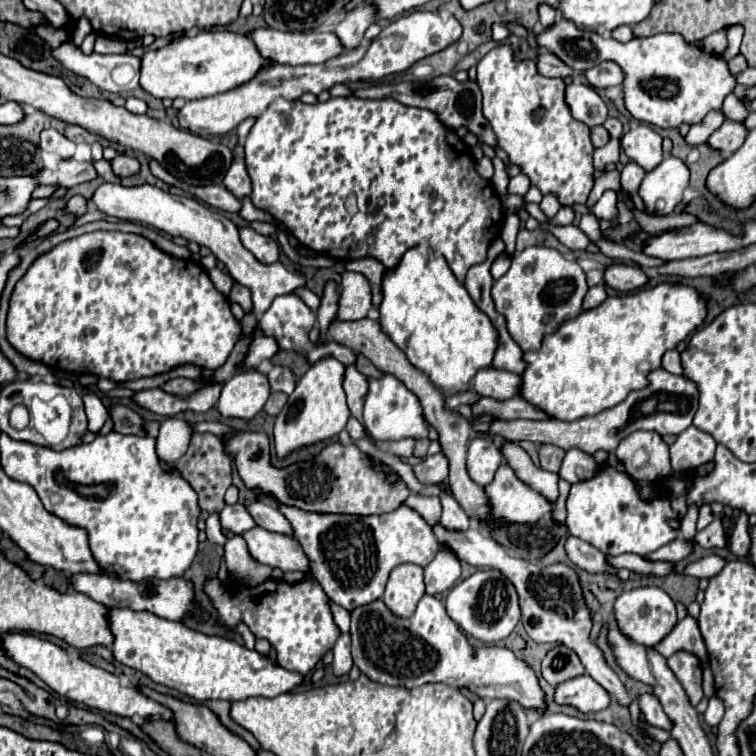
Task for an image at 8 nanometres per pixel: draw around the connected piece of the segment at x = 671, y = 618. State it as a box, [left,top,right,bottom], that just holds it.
[614,587,678,647]

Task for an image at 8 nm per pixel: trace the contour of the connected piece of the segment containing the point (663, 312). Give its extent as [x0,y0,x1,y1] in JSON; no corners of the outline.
[520,283,708,421]

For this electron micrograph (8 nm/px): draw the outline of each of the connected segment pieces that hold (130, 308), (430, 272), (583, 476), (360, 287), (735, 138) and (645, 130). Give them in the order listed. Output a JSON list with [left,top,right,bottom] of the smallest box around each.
[[6,231,240,383],[378,245,498,391],[560,449,598,483],[338,271,372,321],[708,121,748,157],[620,125,664,171]]

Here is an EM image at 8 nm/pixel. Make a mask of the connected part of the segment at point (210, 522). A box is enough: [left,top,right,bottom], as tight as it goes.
[206,513,226,543]

